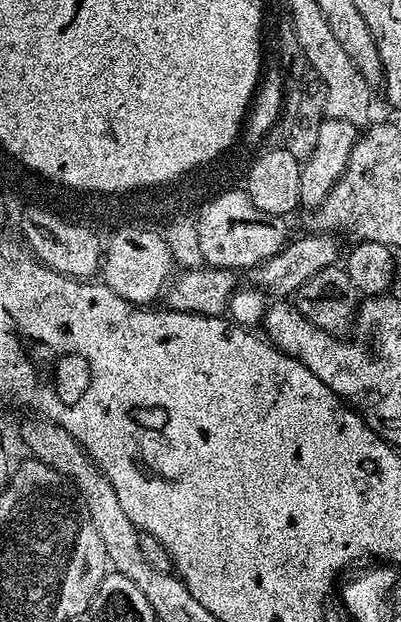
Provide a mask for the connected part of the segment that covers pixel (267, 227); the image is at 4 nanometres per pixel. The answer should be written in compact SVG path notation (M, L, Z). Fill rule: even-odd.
M227 189L213 195L199 208L196 228L198 249L209 267L247 269L257 267L262 261L274 257L289 242L288 227L278 215L268 215L254 201L247 190ZM241 267L241 268L240 268Z

